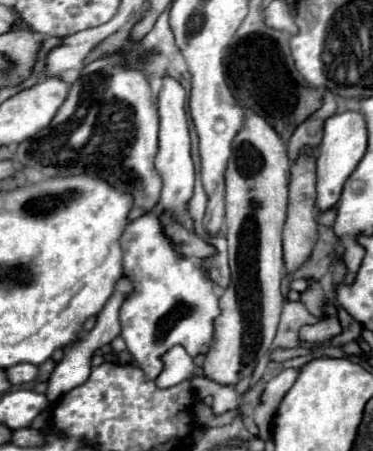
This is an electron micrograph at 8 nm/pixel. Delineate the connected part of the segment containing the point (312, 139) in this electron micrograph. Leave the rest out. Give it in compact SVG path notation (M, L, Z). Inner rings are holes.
M325 90L323 106L321 106L315 114L311 114L303 124L299 124L297 130L293 132L291 140L289 140L287 152L289 152L291 160L297 158L299 150L301 150L303 146L311 146L311 148L315 148L315 146L321 144L321 138L323 138L323 124L325 124L327 118L331 118L331 116L335 114L335 110L337 110L335 96L333 96L329 90Z

